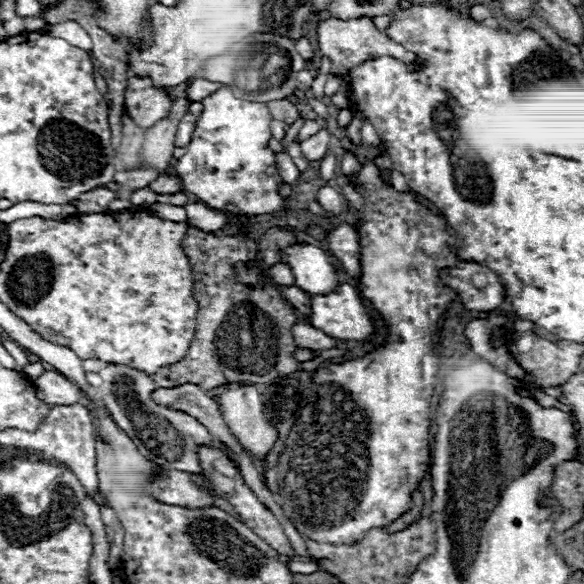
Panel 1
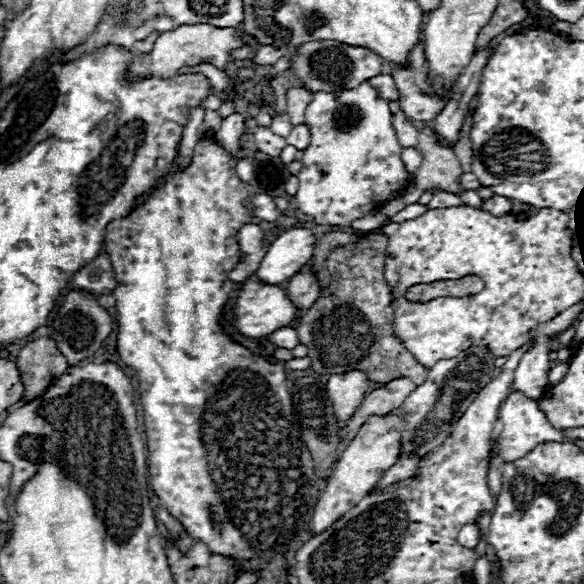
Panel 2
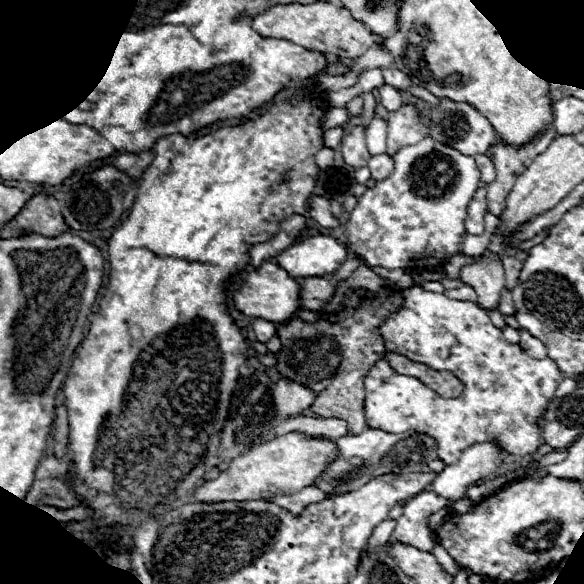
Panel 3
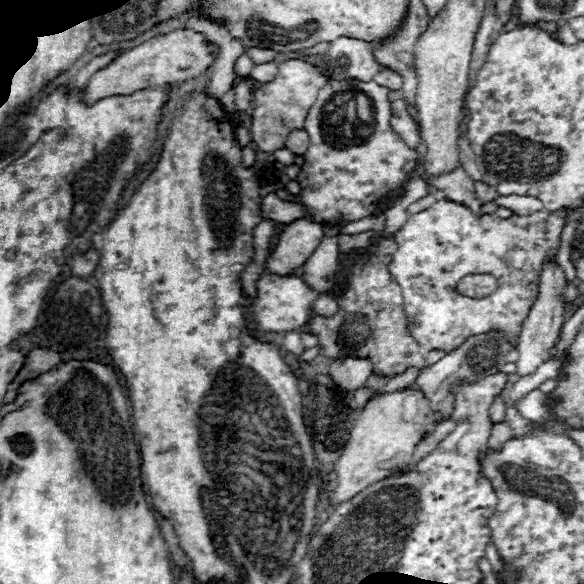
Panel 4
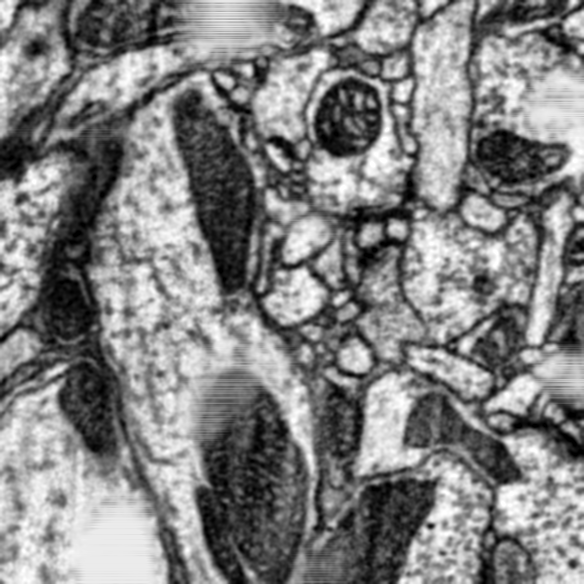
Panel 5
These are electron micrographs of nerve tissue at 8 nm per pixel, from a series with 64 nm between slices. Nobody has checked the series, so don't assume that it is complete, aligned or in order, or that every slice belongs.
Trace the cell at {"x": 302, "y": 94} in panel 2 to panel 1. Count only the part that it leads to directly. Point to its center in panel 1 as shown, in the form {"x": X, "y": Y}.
{"x": 284, "y": 110}

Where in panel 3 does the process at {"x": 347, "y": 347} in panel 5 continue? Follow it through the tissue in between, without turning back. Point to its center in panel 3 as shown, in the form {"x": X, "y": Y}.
{"x": 290, "y": 399}

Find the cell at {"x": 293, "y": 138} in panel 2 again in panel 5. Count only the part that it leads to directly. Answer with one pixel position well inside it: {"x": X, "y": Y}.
{"x": 302, "y": 151}

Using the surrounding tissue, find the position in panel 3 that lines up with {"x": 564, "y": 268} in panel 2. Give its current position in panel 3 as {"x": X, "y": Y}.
{"x": 533, "y": 420}

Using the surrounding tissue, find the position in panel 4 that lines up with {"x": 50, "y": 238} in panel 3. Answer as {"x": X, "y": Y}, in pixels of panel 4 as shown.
{"x": 59, "y": 378}

